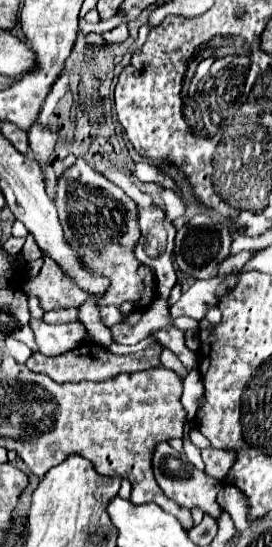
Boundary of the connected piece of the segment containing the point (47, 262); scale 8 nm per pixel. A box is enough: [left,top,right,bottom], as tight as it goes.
[24,255,90,311]

